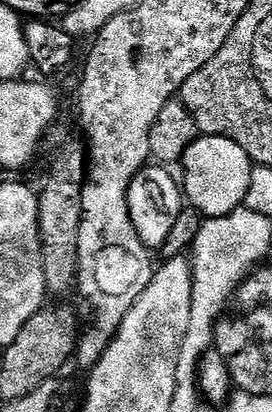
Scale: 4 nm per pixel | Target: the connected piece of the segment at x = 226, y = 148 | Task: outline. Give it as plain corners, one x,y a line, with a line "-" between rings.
206,134
198,136
188,148
186,148
183,159
185,166
185,182
183,178
183,198
186,203
189,202
195,209
201,213
201,216
208,218
217,218
227,216
232,210
239,209
243,206
245,197
248,196
251,188
251,176
255,163
249,159
247,152
235,144
235,140
227,140
223,136

